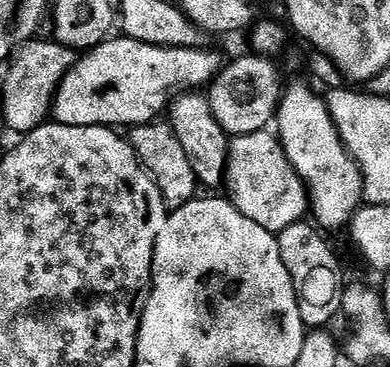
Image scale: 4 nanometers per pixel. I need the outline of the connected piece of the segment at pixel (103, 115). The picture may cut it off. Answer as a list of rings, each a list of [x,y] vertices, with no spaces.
[[[125,36],[111,37],[95,46],[93,50],[83,53],[64,76],[58,95],[54,98],[53,121],[69,126],[109,126],[111,128],[149,126],[161,115],[158,114],[161,110],[163,113],[169,107],[175,91],[194,92],[199,88],[209,87],[210,83],[218,77],[224,61],[222,62],[220,55],[202,49],[168,48],[144,44],[140,40],[132,40]]]

